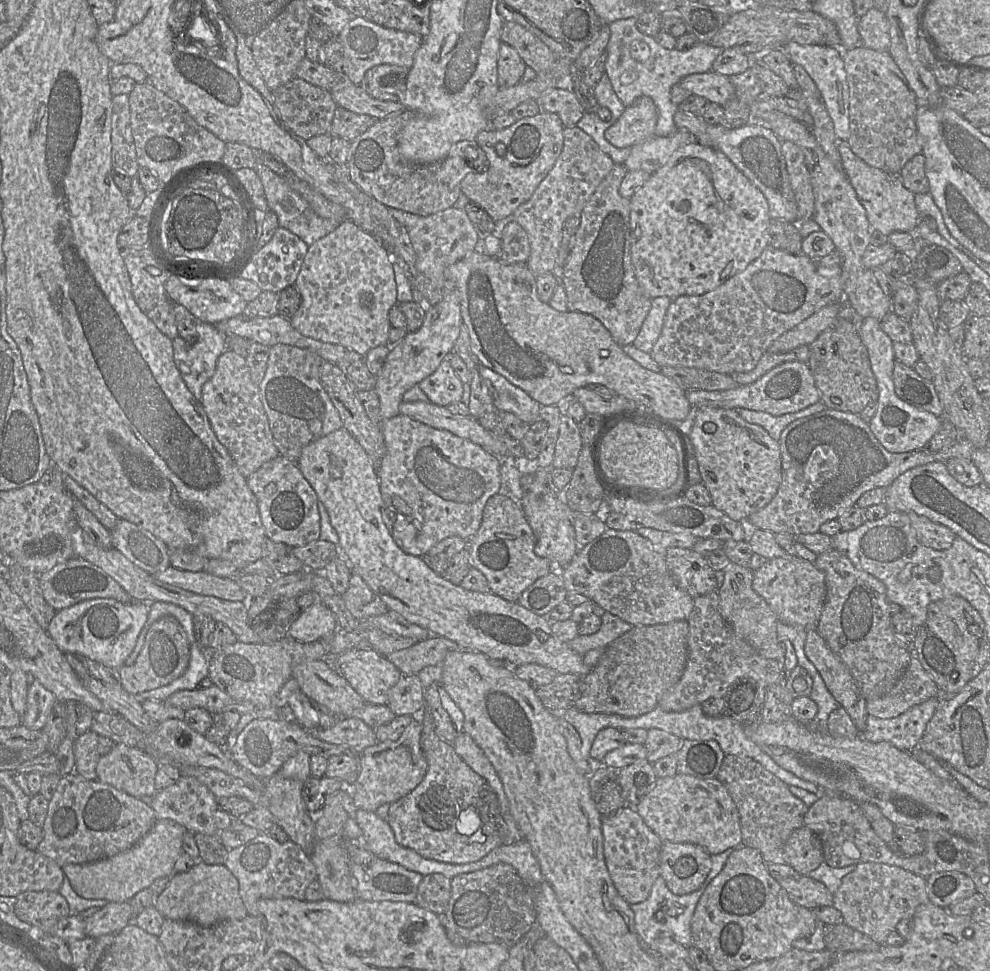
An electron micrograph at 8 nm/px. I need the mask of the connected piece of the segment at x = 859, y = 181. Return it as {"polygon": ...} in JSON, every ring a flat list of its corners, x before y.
{"polygon":[[848,140,838,141,838,151,841,156,843,170,866,210,871,228,886,236,895,231,911,233,915,231,920,222,920,213,915,204,915,194,903,185,899,174,890,174,866,164,853,153]]}

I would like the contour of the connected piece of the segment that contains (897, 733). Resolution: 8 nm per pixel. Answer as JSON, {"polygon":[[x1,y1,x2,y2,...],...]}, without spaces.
{"polygon":[[933,697,888,719,868,714,866,727,860,735,868,741,890,742,900,750,911,752,919,746,926,726,940,703,941,697]]}

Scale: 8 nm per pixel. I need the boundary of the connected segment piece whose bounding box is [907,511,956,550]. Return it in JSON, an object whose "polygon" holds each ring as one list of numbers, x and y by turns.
{"polygon":[[912,511,907,514,921,544,935,550,945,550,952,546,956,534,948,527]]}

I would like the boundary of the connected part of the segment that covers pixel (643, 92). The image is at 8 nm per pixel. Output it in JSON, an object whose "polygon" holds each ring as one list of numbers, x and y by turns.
{"polygon":[[637,17,608,24,610,39,606,47,605,72,625,107,632,105,642,96,650,97,658,112,655,136,669,136,679,130,674,123,674,114,679,109,671,101,672,87,688,75,710,72,715,59,724,49,699,42,686,51,669,50,659,45,654,37,641,33,636,24]]}

